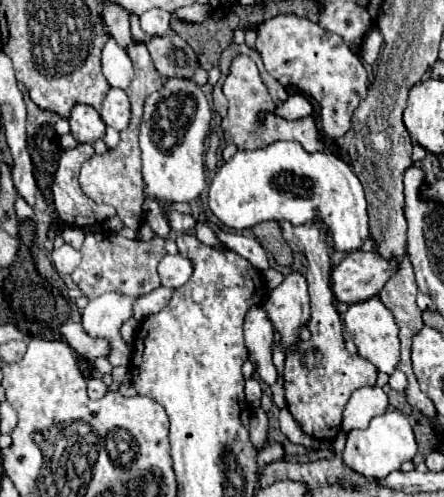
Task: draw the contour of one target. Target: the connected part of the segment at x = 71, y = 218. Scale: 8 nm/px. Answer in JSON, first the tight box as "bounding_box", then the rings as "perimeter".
{"bounding_box":[51,143,115,227],"perimeter":[[[81,143],[75,149],[67,149],[59,157],[59,165],[57,165],[57,173],[55,173],[55,181],[51,185],[51,191],[53,191],[53,203],[55,203],[57,215],[69,225],[85,227],[85,225],[95,225],[95,223],[101,223],[109,217],[115,217],[115,209],[111,205],[97,205],[79,187],[79,181],[77,181],[79,169],[91,157],[93,157],[93,145],[89,145],[89,143]]]}

